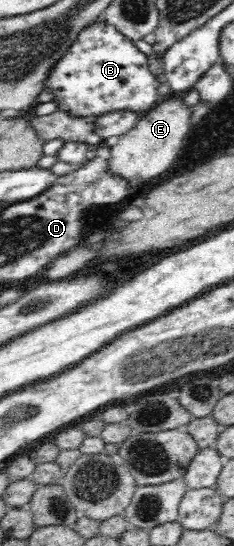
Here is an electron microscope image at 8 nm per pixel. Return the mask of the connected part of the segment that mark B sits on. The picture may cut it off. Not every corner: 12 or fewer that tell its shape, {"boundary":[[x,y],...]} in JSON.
{"boundary":[[91,24],[46,88],[79,116],[162,99],[148,56]]}

